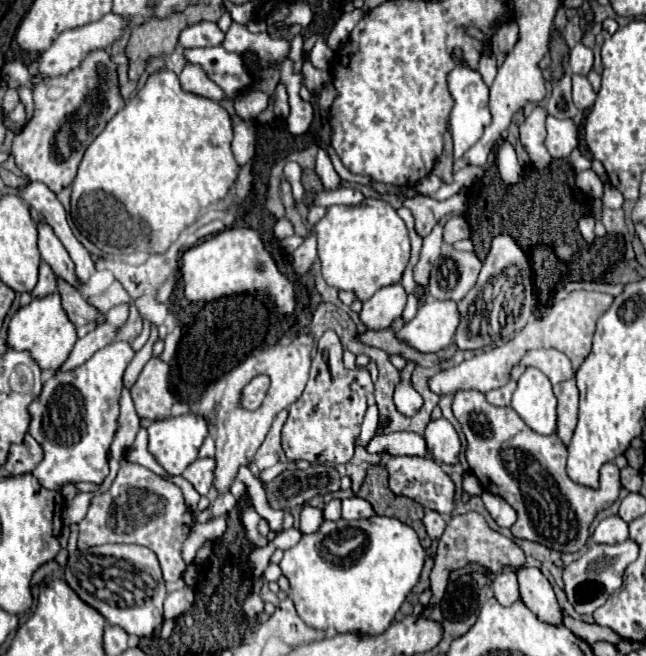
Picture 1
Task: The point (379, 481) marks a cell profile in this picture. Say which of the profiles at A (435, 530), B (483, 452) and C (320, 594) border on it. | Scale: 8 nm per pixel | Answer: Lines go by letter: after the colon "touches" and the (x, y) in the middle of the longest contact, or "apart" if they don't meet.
A: touches (424, 526)
B: apart
C: touches (407, 525)

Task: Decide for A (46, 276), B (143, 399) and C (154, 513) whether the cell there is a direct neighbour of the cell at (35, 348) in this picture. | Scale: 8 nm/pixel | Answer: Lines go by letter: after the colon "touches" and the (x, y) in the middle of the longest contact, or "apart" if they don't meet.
A: touches (45, 295)
B: apart
C: apart

